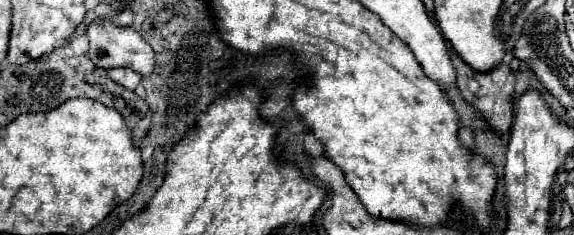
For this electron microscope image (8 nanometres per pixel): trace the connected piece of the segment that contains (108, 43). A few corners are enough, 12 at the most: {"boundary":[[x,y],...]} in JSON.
{"boundary":[[88,27],[96,67],[150,75],[154,51],[134,29]]}

